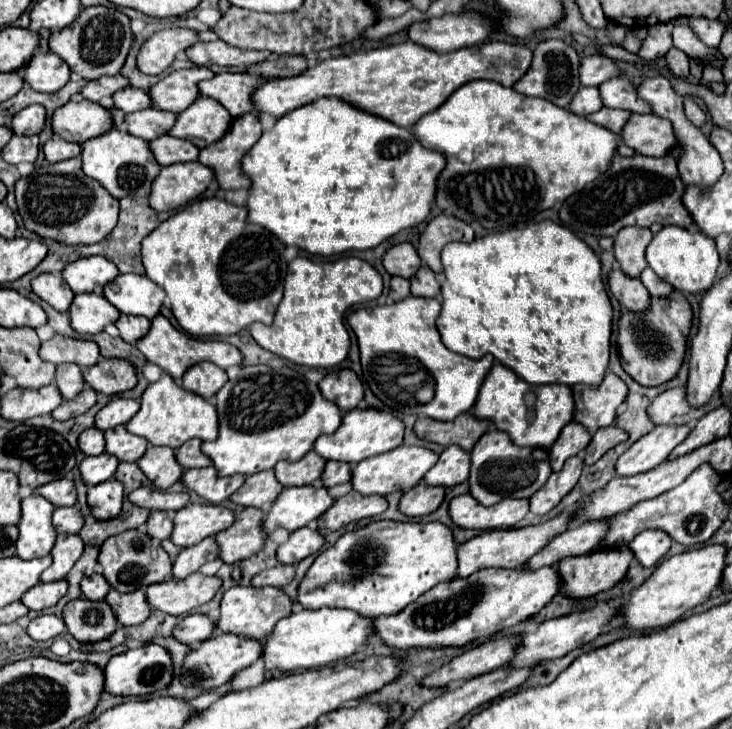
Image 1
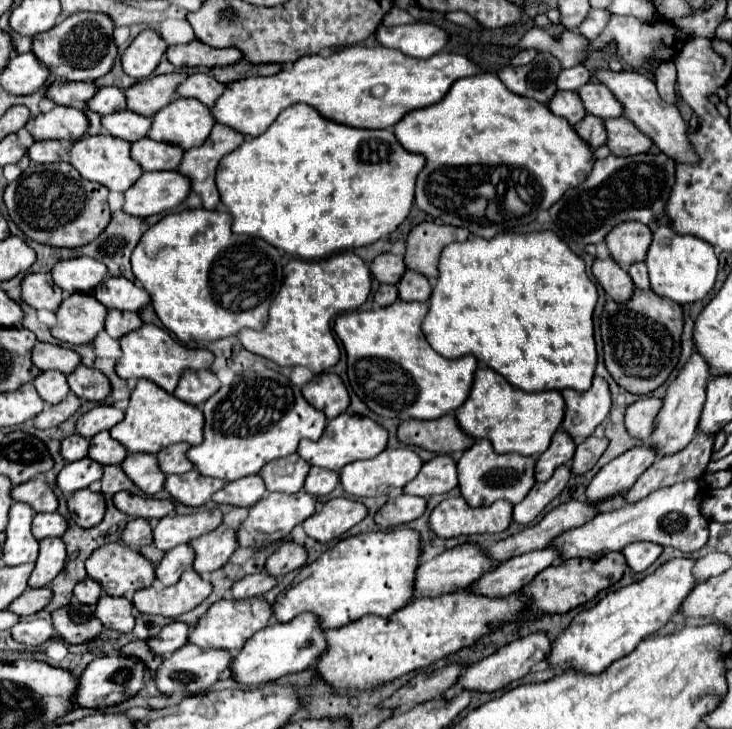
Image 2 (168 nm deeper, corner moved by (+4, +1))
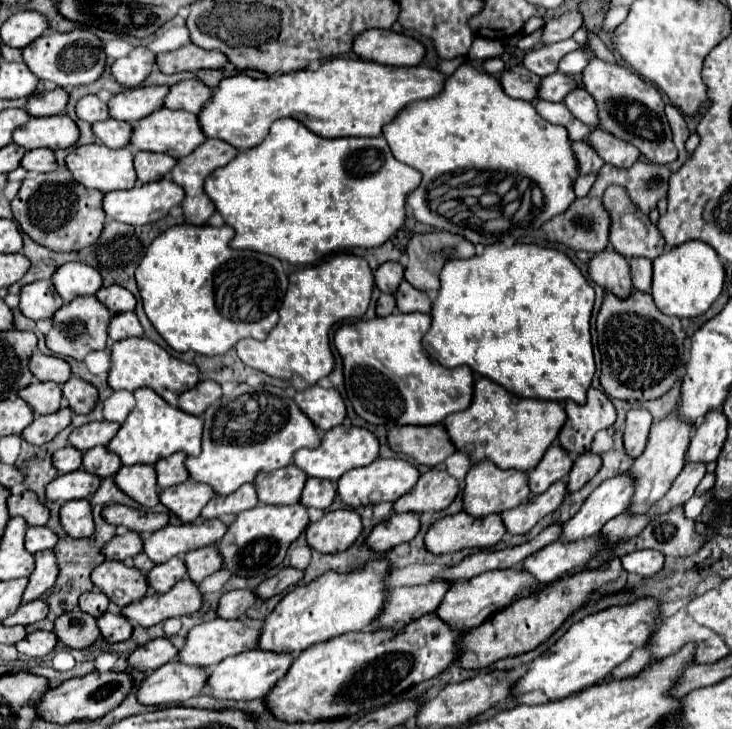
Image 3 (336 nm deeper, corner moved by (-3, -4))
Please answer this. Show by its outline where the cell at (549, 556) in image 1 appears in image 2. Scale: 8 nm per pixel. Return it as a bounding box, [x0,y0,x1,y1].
[474,547,560,597]

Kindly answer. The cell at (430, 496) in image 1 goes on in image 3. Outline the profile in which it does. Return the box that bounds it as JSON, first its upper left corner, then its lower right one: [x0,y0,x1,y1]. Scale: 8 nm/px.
[365,514,419,552]

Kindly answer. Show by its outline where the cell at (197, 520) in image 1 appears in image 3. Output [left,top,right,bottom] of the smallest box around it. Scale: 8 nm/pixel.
[143,520,227,564]

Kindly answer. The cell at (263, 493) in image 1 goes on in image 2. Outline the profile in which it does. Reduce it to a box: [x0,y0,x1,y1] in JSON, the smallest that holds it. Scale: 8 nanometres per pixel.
[212,475,266,507]

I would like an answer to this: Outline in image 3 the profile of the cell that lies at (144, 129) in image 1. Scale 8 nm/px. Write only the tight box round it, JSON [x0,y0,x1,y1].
[93,120,131,148]

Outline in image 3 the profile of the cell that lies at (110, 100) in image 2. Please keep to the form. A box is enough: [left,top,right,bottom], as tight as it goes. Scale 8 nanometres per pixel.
[75,96,109,124]

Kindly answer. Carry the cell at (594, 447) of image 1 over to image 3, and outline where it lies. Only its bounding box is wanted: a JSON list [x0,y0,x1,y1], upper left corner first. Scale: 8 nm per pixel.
[567,452,601,492]

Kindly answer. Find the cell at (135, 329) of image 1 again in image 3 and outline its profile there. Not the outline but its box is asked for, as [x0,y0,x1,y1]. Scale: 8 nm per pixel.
[109,312,143,340]

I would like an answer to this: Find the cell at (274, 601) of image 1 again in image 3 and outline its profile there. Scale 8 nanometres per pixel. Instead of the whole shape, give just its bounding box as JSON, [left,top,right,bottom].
[177,618,259,668]

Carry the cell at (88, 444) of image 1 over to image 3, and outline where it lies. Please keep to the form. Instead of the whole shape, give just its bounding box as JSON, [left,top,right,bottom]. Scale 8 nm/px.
[53,446,81,474]

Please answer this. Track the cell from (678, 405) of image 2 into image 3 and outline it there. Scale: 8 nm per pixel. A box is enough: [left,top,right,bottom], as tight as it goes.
[627,414,693,516]

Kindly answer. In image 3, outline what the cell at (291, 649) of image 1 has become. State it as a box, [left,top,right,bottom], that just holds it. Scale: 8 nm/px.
[207,650,295,700]

